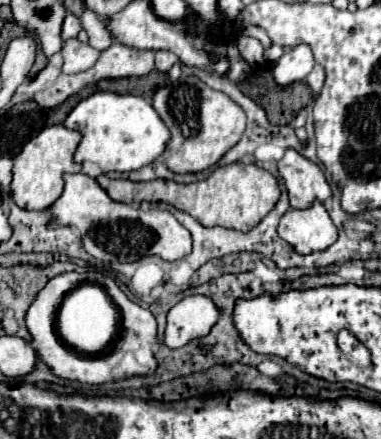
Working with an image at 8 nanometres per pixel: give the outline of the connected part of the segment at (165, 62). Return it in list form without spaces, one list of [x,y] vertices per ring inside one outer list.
[[[157,51],[155,53],[155,67],[163,73],[167,73],[173,67],[173,63],[177,63],[177,61],[179,61],[177,55],[171,51]]]

